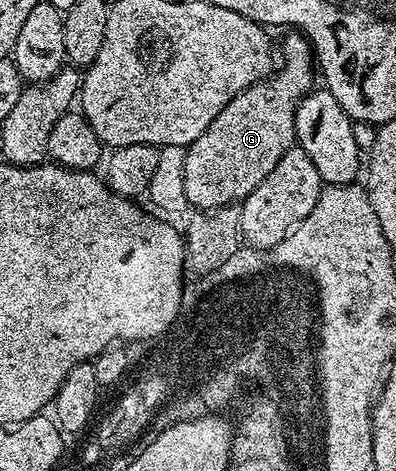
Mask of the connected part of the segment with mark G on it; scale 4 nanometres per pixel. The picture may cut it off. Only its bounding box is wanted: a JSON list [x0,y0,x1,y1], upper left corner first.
[182,31,315,211]

